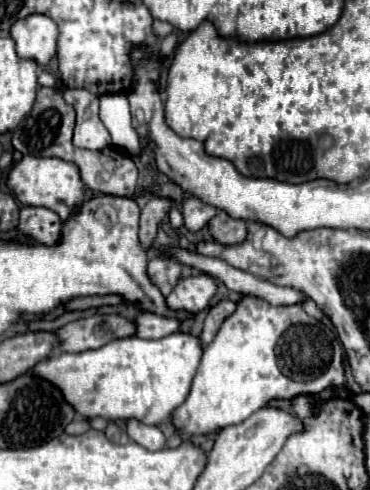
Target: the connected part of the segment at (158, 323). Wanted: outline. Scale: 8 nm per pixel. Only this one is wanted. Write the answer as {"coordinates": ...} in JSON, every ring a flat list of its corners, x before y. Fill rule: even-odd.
{"coordinates":[[159,316,159,318,135,318,137,322,137,336,139,338,163,338,167,334,173,334,181,328,183,320,179,318,167,318,167,316]]}

